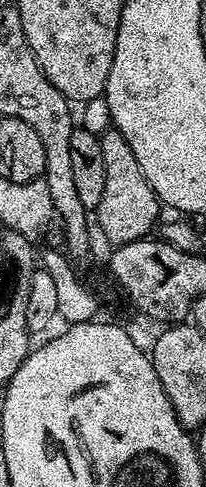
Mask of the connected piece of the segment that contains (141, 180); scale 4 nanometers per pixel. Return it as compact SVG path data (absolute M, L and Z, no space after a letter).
M112 126L100 133L100 138L103 146L103 166L107 170L106 176L103 177L107 181L107 190L103 190L103 199L95 209L96 227L97 224L101 227L102 234L113 246L146 239L152 233L149 231L158 227L157 215L163 212L163 205L157 199L155 190L151 190L135 154L131 154L131 145L128 144L127 138L123 138L123 134L119 134Z

